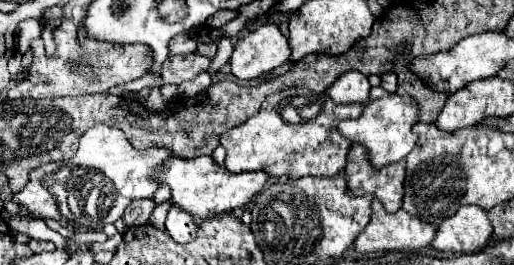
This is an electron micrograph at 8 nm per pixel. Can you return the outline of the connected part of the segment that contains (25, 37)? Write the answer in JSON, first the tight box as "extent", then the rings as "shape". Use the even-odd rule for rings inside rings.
{"extent":[16,18,44,55],"shape":[[[30,18],[30,20],[20,22],[20,26],[18,26],[16,31],[17,51],[24,55],[27,52],[26,46],[28,46],[34,38],[40,38],[42,30],[44,30],[44,24],[40,22],[40,18]]]}

